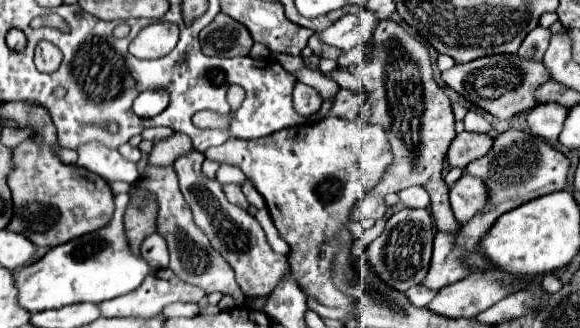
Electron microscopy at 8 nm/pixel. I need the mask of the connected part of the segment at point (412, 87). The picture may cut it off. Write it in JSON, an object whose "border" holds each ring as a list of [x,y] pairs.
{"border":[[[383,20],[373,30],[373,50],[369,62],[357,66],[357,70],[353,68],[353,74],[367,90],[367,100],[363,102],[363,120],[383,126],[395,154],[395,162],[381,184],[377,184],[363,196],[363,200],[355,204],[351,210],[351,220],[379,220],[385,214],[385,194],[419,184],[429,192],[431,216],[437,230],[449,234],[457,232],[459,222],[455,220],[449,206],[449,188],[441,178],[445,154],[451,140],[455,138],[455,120],[447,94],[433,80],[427,48],[393,20]]]}

